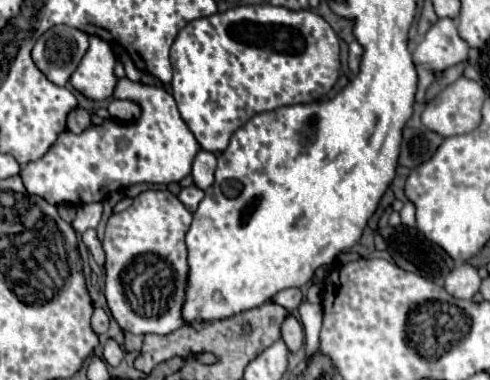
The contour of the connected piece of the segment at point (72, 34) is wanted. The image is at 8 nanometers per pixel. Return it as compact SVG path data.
M54 26L38 38L32 50L32 60L48 80L64 86L86 50L86 32L70 26Z

